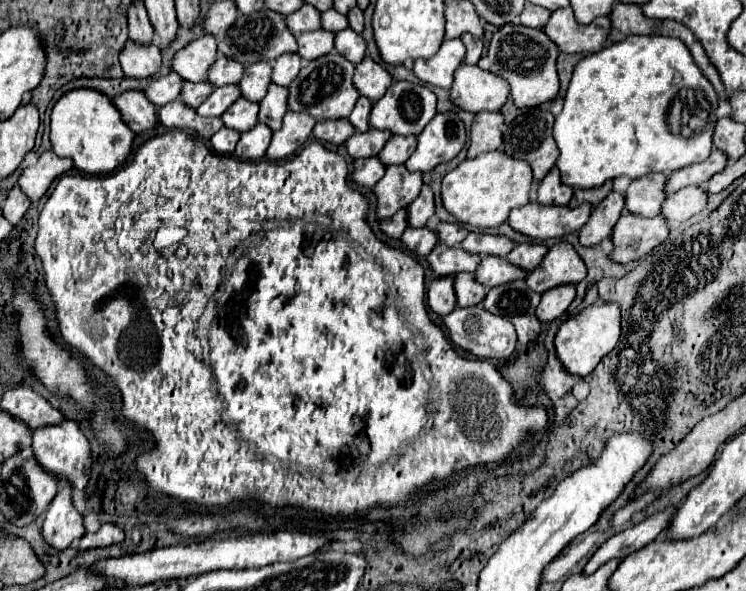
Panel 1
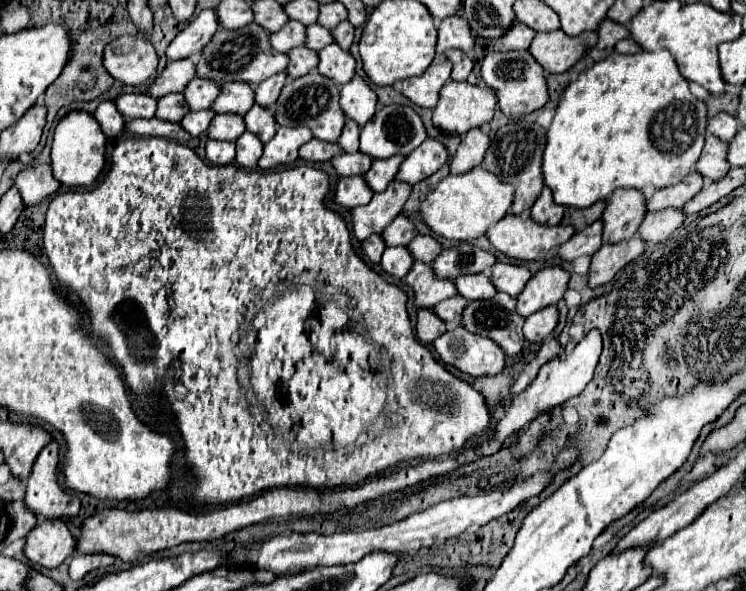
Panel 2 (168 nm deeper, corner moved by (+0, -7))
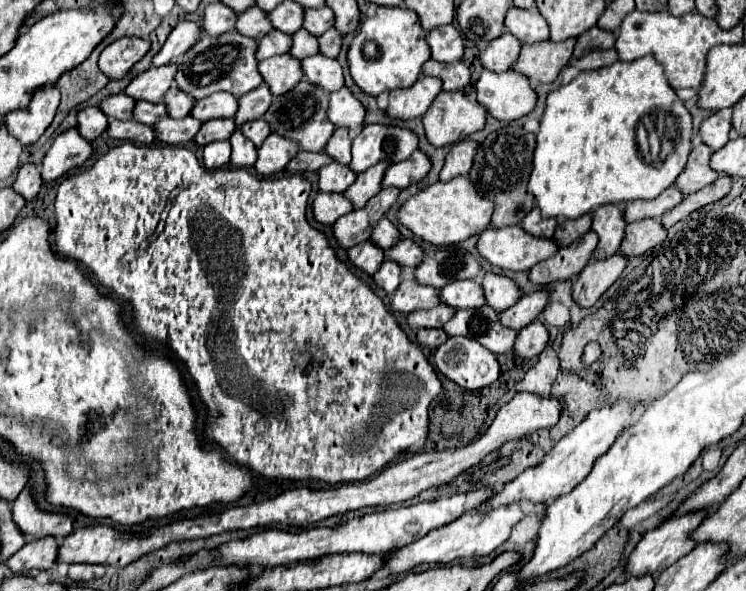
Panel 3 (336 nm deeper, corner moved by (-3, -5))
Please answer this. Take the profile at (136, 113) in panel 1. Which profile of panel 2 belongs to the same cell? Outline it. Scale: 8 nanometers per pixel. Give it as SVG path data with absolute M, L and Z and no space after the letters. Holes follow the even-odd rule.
M105 101L101 103L93 117L97 119L97 123L101 125L101 131L107 135L107 137L117 137L125 131L125 119L121 117L121 113L117 113L117 107L113 105L113 101Z

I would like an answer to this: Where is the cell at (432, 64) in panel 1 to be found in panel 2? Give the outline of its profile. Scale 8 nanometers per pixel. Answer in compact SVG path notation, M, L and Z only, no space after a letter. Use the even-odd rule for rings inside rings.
M437 55L429 69L421 77L411 77L401 83L401 95L405 95L413 105L433 109L437 103L437 91L449 81L449 61Z

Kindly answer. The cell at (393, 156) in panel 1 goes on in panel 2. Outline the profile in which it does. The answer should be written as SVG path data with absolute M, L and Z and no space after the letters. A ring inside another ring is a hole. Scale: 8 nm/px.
M393 157L393 161L373 161L371 169L363 175L363 179L373 193L381 193L393 181L399 165L401 157Z

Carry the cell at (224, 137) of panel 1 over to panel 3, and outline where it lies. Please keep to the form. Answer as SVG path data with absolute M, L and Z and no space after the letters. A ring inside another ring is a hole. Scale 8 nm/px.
M216 141L204 147L204 165L208 169L218 169L230 163L230 143L228 141Z

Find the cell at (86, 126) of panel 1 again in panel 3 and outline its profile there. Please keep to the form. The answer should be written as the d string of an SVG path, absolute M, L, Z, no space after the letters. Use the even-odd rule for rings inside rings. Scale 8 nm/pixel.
M68 129L60 133L42 161L42 179L56 181L68 171L82 167L92 157L92 143L80 135L80 131Z

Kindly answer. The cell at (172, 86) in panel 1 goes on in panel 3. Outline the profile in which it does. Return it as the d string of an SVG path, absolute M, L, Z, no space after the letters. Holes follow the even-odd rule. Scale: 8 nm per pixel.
M118 93L118 95L112 95L108 99L102 101L100 109L110 117L110 119L132 119L132 107L136 105L134 99L128 99L128 95L124 93Z

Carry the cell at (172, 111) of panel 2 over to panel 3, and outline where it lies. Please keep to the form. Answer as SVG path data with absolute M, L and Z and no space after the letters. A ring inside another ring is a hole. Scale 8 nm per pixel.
M138 101L136 109L134 109L134 119L144 123L144 125L156 125L166 115L168 115L168 111L166 111L164 103L144 103L144 101Z

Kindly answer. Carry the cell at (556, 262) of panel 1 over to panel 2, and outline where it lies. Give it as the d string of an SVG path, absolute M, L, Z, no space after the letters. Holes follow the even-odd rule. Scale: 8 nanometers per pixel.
M545 267L535 277L529 279L521 295L517 297L517 313L529 317L531 313L555 305L563 299L563 293L569 285L569 273L561 267Z

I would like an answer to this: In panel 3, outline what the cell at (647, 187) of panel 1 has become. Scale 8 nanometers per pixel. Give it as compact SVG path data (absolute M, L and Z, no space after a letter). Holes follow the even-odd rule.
M610 203L608 207L596 207L596 211L592 211L592 215L594 215L592 229L600 237L594 257L606 259L620 249L620 243L624 239L624 229L628 225L624 219L624 205Z

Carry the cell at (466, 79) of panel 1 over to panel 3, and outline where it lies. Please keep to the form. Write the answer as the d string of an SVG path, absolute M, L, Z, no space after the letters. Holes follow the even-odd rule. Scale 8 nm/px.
M440 91L422 117L422 123L428 141L442 147L484 129L486 115L486 107L478 101L470 101L464 91Z

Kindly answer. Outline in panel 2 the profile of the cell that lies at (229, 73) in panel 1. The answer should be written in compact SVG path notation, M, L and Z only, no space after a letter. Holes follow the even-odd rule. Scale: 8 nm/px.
M191 79L183 91L183 97L185 97L185 105L191 111L201 111L201 109L209 109L217 93L219 93L217 85L209 85L209 81Z

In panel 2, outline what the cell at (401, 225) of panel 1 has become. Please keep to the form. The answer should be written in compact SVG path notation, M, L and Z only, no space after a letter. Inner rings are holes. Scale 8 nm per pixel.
M373 235L373 237L369 237L369 239L365 239L361 243L361 249L369 257L371 263L379 263L381 261L381 255L385 251L385 243L381 241L381 235Z

